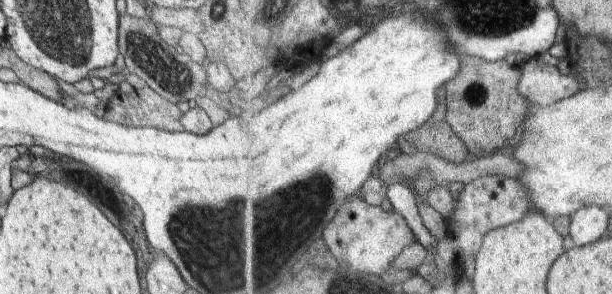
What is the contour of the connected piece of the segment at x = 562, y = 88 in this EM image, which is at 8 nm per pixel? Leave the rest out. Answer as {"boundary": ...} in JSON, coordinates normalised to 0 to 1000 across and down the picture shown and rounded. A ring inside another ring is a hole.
{"boundary":[[[882,187],[868,194],[855,235],[850,313],[873,364],[892,367],[944,320],[938,306],[938,279],[948,286],[948,272],[938,252],[922,252],[912,221],[895,218]]]}

